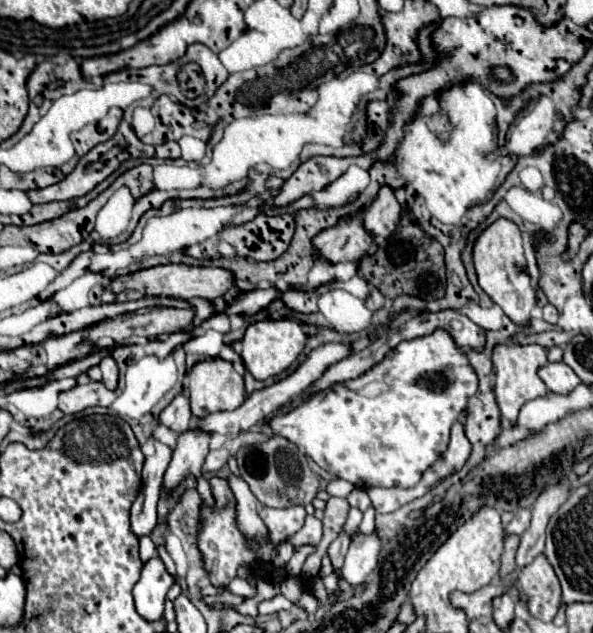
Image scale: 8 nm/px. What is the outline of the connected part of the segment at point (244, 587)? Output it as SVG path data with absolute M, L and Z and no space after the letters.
M235 578L229 585L228 590L236 595L252 598L256 595L256 586L251 585L247 579Z

